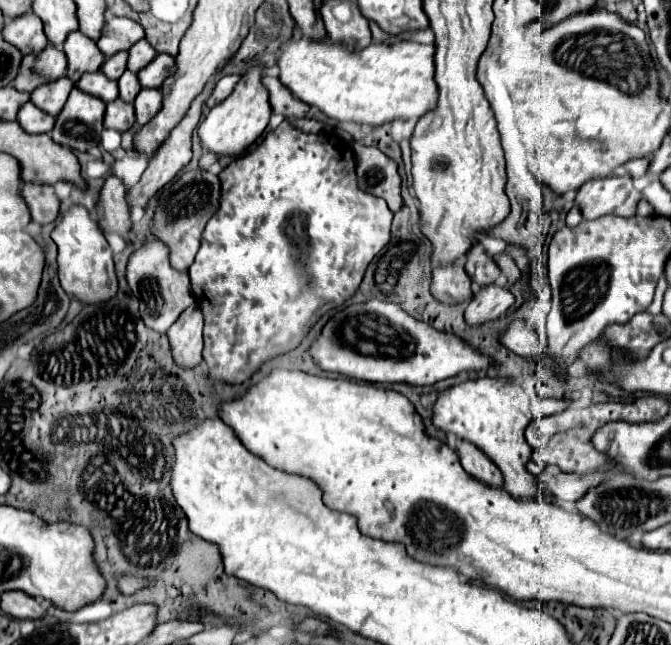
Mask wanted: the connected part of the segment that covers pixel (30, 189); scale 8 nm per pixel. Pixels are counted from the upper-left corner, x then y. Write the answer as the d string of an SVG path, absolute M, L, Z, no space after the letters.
M22 184L20 190L24 202L30 208L32 220L38 224L48 224L54 222L54 218L58 216L58 208L60 208L60 200L54 194L54 188L48 184Z

